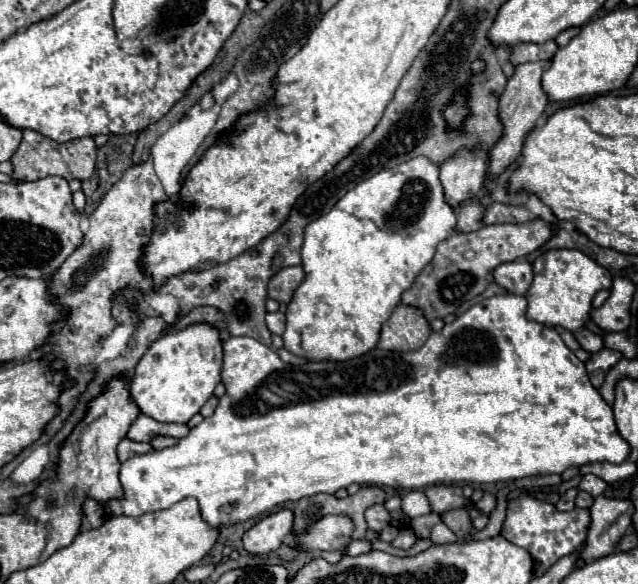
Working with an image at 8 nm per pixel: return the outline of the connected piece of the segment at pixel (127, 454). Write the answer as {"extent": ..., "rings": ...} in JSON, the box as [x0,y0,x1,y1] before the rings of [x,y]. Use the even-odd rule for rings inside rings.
{"extent":[118,439,152,461],"rings":[[[122,439],[122,443],[118,445],[118,459],[126,461],[134,455],[146,455],[150,451],[152,451],[150,443],[138,443],[138,441],[132,441],[132,439]]]}

